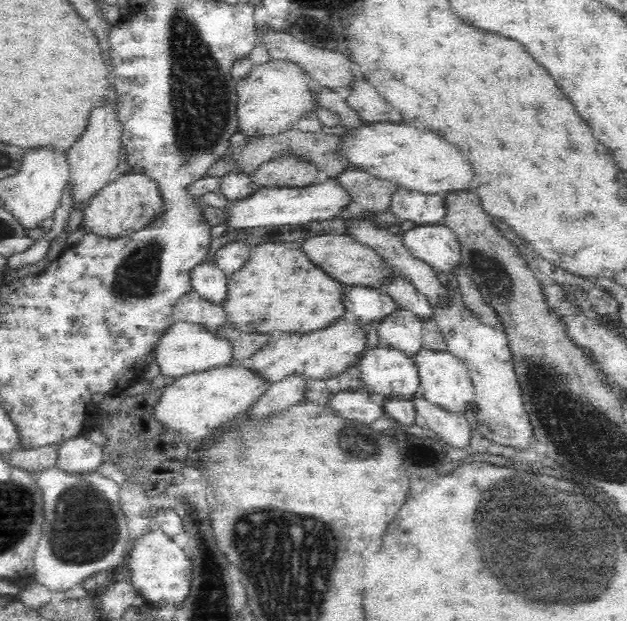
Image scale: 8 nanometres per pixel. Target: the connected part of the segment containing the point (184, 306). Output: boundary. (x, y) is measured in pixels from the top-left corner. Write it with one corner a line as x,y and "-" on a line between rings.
193,288
184,294
173,309
172,316
175,323
197,323
212,333
227,321
223,305
202,300

